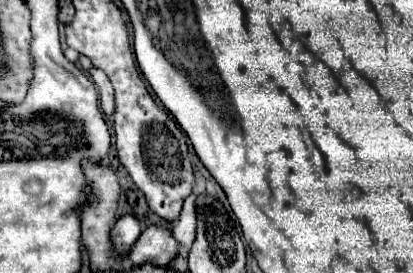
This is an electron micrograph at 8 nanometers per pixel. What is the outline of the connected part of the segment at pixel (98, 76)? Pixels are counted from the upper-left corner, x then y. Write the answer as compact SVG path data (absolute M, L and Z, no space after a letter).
M90 69L90 77L96 83L96 89L100 93L100 107L104 111L104 115L108 115L108 119L112 119L116 105L114 105L114 91L112 91L110 79L100 69Z

